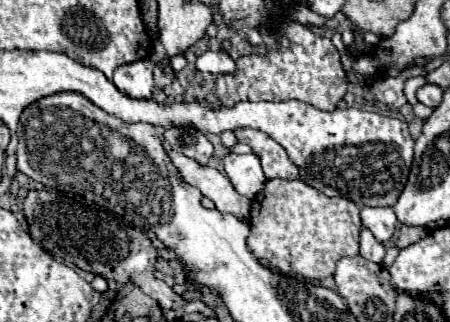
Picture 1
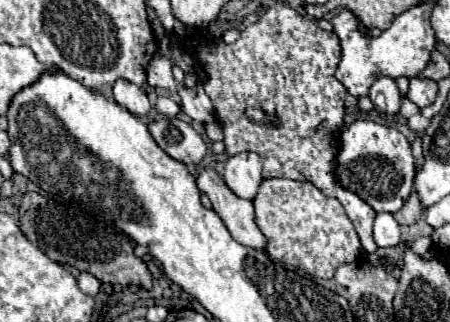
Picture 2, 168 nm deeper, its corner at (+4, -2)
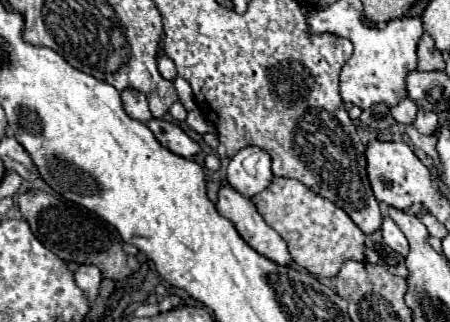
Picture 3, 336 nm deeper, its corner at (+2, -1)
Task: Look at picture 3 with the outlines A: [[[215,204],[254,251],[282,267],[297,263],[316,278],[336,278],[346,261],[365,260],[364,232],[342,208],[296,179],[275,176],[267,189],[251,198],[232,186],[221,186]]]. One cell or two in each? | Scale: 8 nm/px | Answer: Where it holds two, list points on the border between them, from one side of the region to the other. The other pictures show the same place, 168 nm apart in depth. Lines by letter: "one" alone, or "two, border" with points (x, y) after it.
A: two, border (251, 198), (251, 202), (263, 220), (285, 241), (291, 259), (294, 262)

